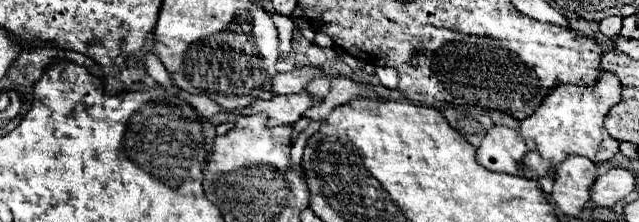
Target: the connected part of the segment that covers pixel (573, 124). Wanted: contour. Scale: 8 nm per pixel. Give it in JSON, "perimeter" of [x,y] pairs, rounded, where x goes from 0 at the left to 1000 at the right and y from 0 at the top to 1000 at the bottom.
{"perimeter":[[[941,324],[928,387],[897,387],[875,378],[856,414],[844,486],[815,550],[815,613],[840,640],[840,676],[825,694],[818,721],[822,793],[844,802],[865,784],[872,739],[881,730],[890,694],[915,703],[934,739],[956,721],[969,685],[969,640],[950,604],[944,532],[956,477],[972,441],[972,378],[959,324]]]}

